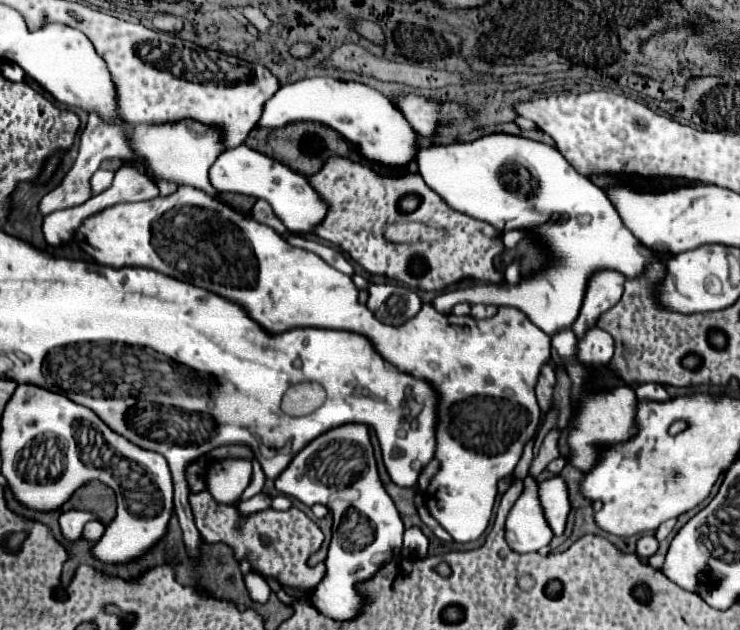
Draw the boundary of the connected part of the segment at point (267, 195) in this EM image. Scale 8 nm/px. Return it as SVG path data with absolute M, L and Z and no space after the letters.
M240 144L232 150L224 150L216 164L210 166L210 184L218 192L238 192L254 198L266 200L274 214L284 222L284 226L290 232L312 232L316 224L322 222L326 216L326 204L320 200L320 196L310 188L306 176L292 172L284 164Z

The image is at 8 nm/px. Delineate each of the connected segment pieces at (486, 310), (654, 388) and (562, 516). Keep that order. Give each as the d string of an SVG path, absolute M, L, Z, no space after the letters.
M474 304L470 314L472 314L474 318L490 318L490 316L494 316L496 312L498 312L496 306L488 306L488 304Z
M646 382L646 384L640 384L640 388L636 388L636 396L640 400L668 400L668 392L664 390L664 386L658 386L654 382Z
M554 476L550 480L538 482L538 498L542 500L542 510L544 510L546 522L550 522L554 536L560 536L564 532L566 518L570 512L564 480L560 476Z

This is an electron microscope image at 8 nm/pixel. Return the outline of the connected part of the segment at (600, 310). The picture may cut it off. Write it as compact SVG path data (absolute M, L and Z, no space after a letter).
M596 272L590 278L584 304L582 304L582 312L576 324L572 326L572 332L578 338L582 338L584 332L596 326L598 316L602 316L606 310L618 304L624 292L624 280L626 278L620 272Z

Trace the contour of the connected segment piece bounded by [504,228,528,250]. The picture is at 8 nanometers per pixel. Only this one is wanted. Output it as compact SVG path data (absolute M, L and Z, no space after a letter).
M518 228L518 230L508 230L508 232L504 232L504 242L506 242L506 248L508 250L512 250L522 238L524 238L524 232L528 232L528 230L522 230L522 228Z

